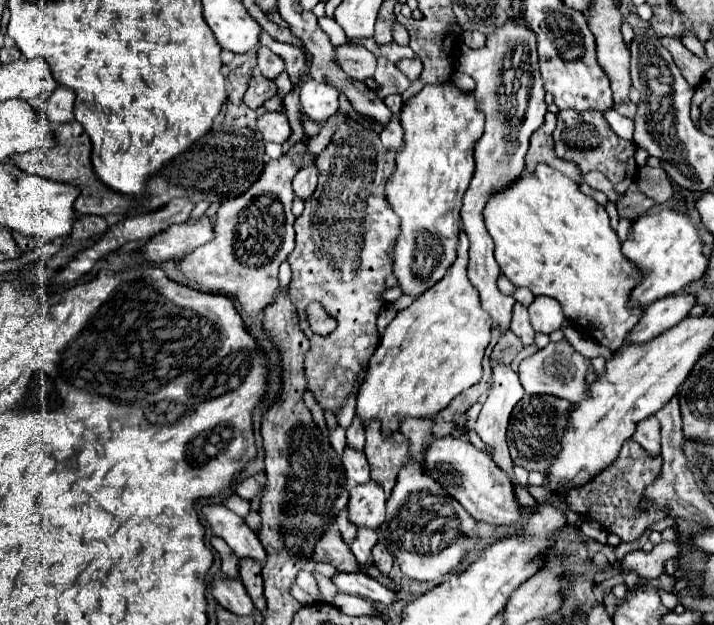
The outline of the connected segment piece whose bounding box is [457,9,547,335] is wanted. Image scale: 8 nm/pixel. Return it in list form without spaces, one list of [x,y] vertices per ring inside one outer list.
[[[509,9],[509,25],[503,29],[497,29],[493,35],[487,37],[487,43],[483,49],[469,49],[469,47],[461,47],[459,57],[457,57],[457,69],[467,73],[469,77],[473,77],[475,81],[475,101],[479,105],[479,109],[485,113],[487,121],[485,121],[485,133],[483,137],[475,143],[475,175],[471,179],[469,189],[465,191],[463,197],[463,209],[461,209],[461,219],[463,219],[463,229],[469,235],[471,247],[469,247],[469,281],[471,285],[479,291],[479,301],[481,307],[491,315],[493,325],[501,331],[501,335],[505,335],[509,331],[511,325],[511,313],[513,313],[513,303],[515,299],[511,295],[503,295],[497,289],[497,277],[499,277],[499,265],[493,257],[493,241],[491,235],[487,233],[485,225],[483,225],[483,205],[487,203],[487,193],[491,193],[491,189],[501,189],[507,181],[515,181],[515,175],[525,171],[525,153],[529,147],[529,137],[533,135],[533,131],[537,131],[543,125],[543,117],[547,113],[547,103],[543,99],[545,91],[543,91],[543,81],[539,77],[539,65],[537,65],[537,49],[535,49],[535,37],[525,29],[525,23],[521,19],[519,25],[515,25],[513,13]]]

